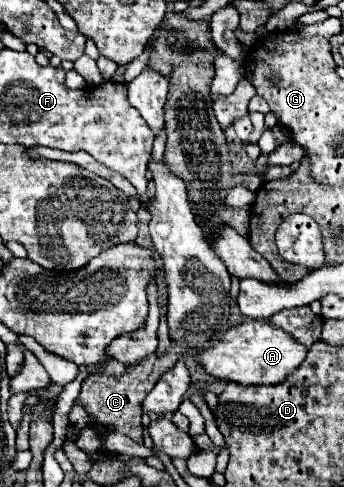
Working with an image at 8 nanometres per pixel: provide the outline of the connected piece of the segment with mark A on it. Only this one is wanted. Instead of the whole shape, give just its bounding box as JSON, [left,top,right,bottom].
[200,319,308,385]

